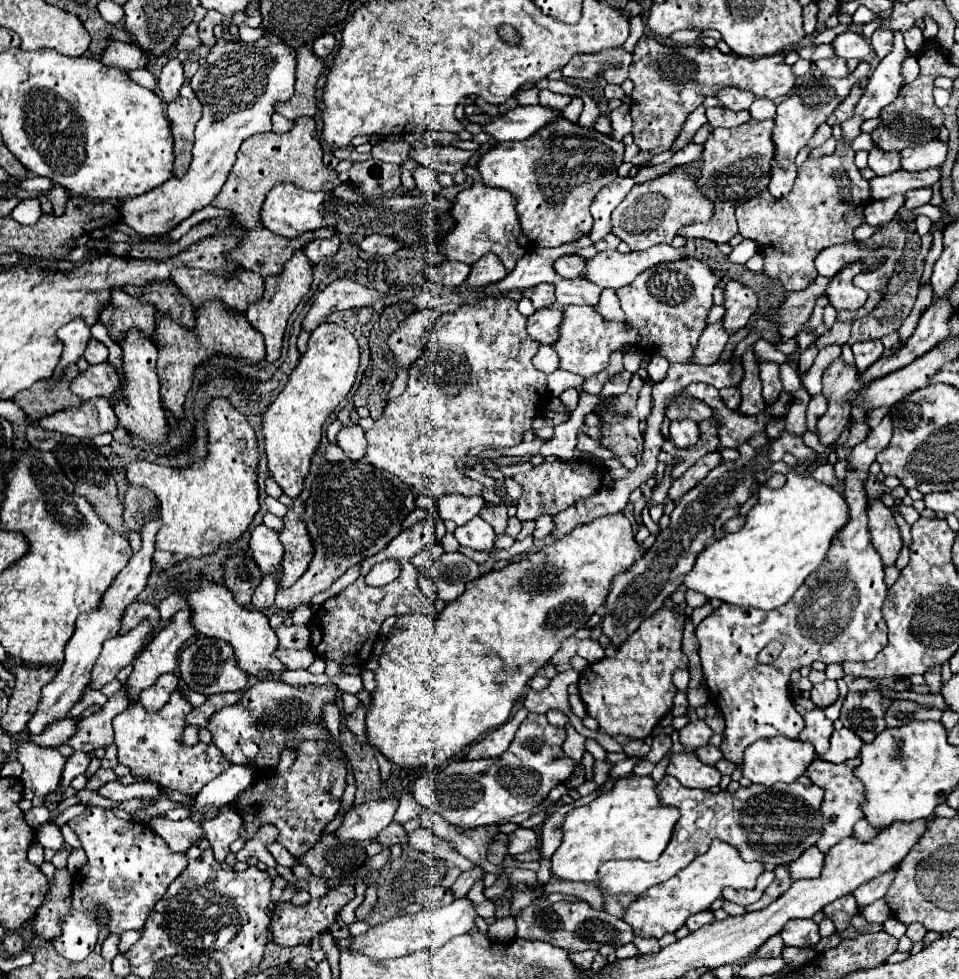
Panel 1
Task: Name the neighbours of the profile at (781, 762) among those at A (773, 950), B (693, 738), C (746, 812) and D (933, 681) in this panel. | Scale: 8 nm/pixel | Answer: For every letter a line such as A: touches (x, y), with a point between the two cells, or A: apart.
A: apart
B: apart
C: touches (773, 783)
D: apart

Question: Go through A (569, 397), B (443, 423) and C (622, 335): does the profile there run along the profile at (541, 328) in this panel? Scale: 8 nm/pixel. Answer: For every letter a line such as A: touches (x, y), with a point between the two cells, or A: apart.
A: apart
B: touches (530, 335)
C: touches (558, 326)

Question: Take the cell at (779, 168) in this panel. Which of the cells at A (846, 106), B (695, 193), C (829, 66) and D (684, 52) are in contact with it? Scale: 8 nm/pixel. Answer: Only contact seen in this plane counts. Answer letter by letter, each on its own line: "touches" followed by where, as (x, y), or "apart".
A: touches (841, 101)
B: apart
C: touches (835, 77)
D: touches (794, 85)

